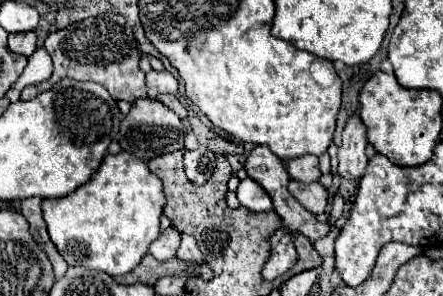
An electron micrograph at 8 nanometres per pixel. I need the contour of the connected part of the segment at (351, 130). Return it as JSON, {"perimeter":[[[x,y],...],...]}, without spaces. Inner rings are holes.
{"perimeter":[[[352,115],[344,127],[342,145],[338,149],[338,175],[342,179],[358,181],[364,175],[368,165],[368,157],[364,153],[366,143],[366,127],[358,115]]]}

